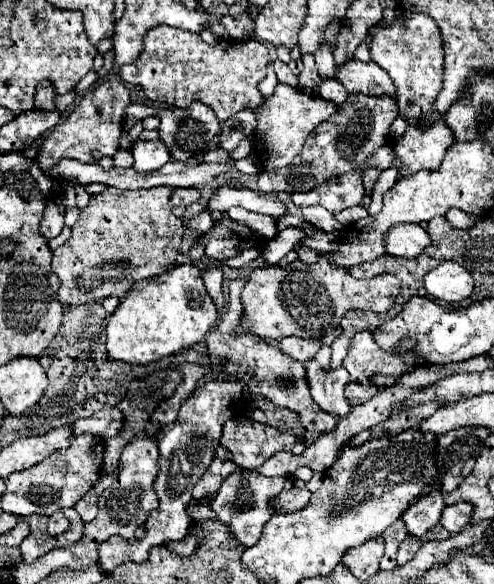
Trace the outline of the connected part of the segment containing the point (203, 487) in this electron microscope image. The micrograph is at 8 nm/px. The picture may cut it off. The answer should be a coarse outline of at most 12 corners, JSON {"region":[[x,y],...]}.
{"region":[[214,458],[192,490],[194,498],[218,492],[222,460]]}

